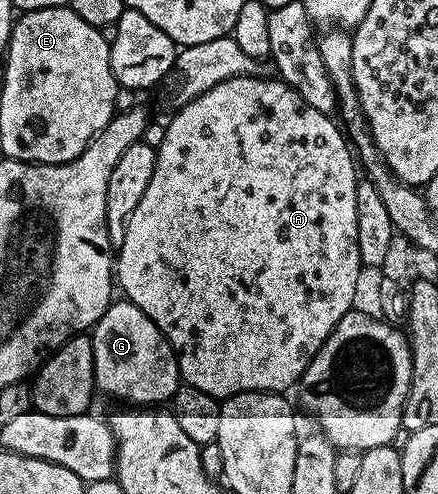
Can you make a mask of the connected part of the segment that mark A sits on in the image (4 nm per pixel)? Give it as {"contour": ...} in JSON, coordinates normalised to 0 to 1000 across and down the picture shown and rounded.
{"contour":[[[530,156],[530,158],[527,158],[527,160],[514,160],[514,162],[511,162],[511,164],[502,164],[502,166],[500,166],[500,168],[495,168],[495,170],[493,170],[493,172],[484,172],[484,180],[475,180],[475,182],[473,182],[473,184],[468,184],[468,186],[466,186],[466,188],[457,188],[457,196],[447,196],[447,198],[445,198],[445,200],[441,200],[441,202],[438,202],[438,204],[429,204],[429,206],[427,206],[427,209],[422,209],[422,211],[420,211],[420,213],[418,213],[418,217],[409,217],[409,219],[404,219],[404,223],[400,223],[400,225],[397,225],[397,227],[395,227],[395,231],[397,231],[397,235],[393,235],[393,237],[390,237],[390,241],[388,241],[388,251],[384,251],[384,253],[381,253],[381,257],[379,257],[379,267],[374,267],[374,269],[372,269],[372,273],[370,273],[370,291],[368,291],[368,289],[365,289],[365,287],[363,287],[363,289],[361,289],[361,291],[358,291],[358,298],[356,298],[356,304],[358,304],[358,308],[361,308],[361,316],[358,316],[358,318],[356,318],[356,342],[347,342],[347,366],[338,366],[338,383],[329,383],[329,399],[320,399],[320,415],[311,415],[311,423],[301,423],[301,439],[292,439],[292,455],[290,455],[290,457],[288,457],[288,462],[285,462],[285,464],[283,464],[283,488],[281,488],[281,490],[279,490],[279,498],[276,498],[276,500],[272,500],[272,502],[267,502],[267,508],[265,508],[265,573],[267,573],[267,579],[269,579],[269,581],[272,581],[272,583],[274,583],[274,589],[281,589],[281,593],[283,593],[283,595],[288,595],[288,597],[281,597],[281,599],[285,599],[285,603],[288,603],[288,605],[290,605],[290,607],[295,607],[295,611],[301,611],[301,613],[308,613],[308,615],[311,615],[311,617],[313,617],[313,619],[315,619],[315,623],[320,623],[320,626],[322,626],[322,630],[324,630],[324,632],[326,632],[326,634],[329,634],[329,636],[331,636],[331,638],[336,638],[336,642],[340,642],[340,644],[342,644],[342,648],[347,648],[347,650],[349,650],[349,652],[352,652],[352,656],[356,656],[356,660],[361,660],[361,664],[363,664],[363,666],[365,666],[365,674],[374,674],[374,682],[377,682],[377,684],[379,684],[379,686],[381,686],[381,690],[386,690],[386,692],[388,692],[388,704],[390,704],[390,706],[393,706],[393,709],[397,709],[397,721],[402,721],[402,725],[406,725],[406,757],[409,757],[409,761],[413,761],[413,765],[416,765],[416,767],[418,767],[418,769],[422,769],[422,773],[425,773],[425,775],[427,775],[427,777],[432,777],[432,781],[436,781],[436,783],[445,783],[445,785],[447,785],[447,787],[457,787],[457,789],[459,789],[459,791],[463,791],[463,794],[466,794],[466,796],[475,796],[475,798],[477,798],[477,800],[484,800],[484,802],[491,802],[491,804],[523,804],[523,802],[527,802],[527,800],[546,800],[546,798],[548,798],[548,796],[550,796],[550,791],[612,791],[612,794],[619,794],[619,796],[644,796],[644,794],[651,794],[651,791],[653,791],[653,789],[655,789],[655,787],[653,787],[653,785],[651,785],[651,783],[662,783],[662,785],[669,785],[669,783],[671,783],[671,781],[674,781],[674,777],[678,777],[678,773],[680,773],[680,769],[683,769],[683,767],[687,767],[687,765],[689,765],[689,757],[692,757],[692,755],[696,755],[696,753],[699,753],[699,741],[701,741],[701,739],[703,739],[703,737],[708,737],[708,735],[710,735],[710,733],[712,733],[712,731],[715,731],[715,729],[717,729],[717,719],[719,719],[719,717],[721,717],[721,715],[724,715],[724,711],[726,711],[726,709],[731,709],[731,706],[733,706],[733,702],[735,702],[735,700],[737,700],[737,698],[740,698],[740,690],[742,690],[742,688],[744,688],[744,684],[749,684],[749,680],[753,680],[753,678],[756,678],[756,676],[758,676],[758,674],[760,674],[760,670],[763,670],[763,668],[765,668],[765,666],[767,666],[767,658],[769,658],[769,656],[772,656],[772,652],[774,652],[774,650],[776,650],[776,642],[785,642],[785,640],[788,640],[788,638],[790,638],[790,636],[792,636],[792,634],[795,634],[795,632],[799,632],[799,630],[801,630],[801,626],[804,626],[804,623],[806,623],[806,619],[808,619],[808,603],[811,603],[811,601],[813,601],[813,561],[815,561],[815,559],[817,559],[817,557],[820,557],[820,555],[822,555],[822,551],[826,551],[826,543],[829,543],[829,536],[826,536],[826,522],[824,522],[824,520],[822,520],[822,496],[820,496],[820,494],[817,494],[817,482],[815,482],[815,480],[813,480],[813,383],[815,383],[815,381],[817,381],[817,372],[820,372],[820,368],[822,368],[822,356],[817,356],[817,346],[820,346],[820,340],[817,340],[817,338],[815,338],[815,336],[813,336],[813,314],[811,314],[811,308],[808,308],[808,306],[806,306],[806,304],[804,304],[804,298],[801,298],[801,291],[799,291],[799,289],[797,289],[797,287],[795,287],[795,281],[792,281],[792,275],[790,275],[790,273],[788,273],[788,271],[785,271],[785,265],[783,265],[783,259],[781,259],[781,257],[779,257],[779,255],[774,255],[774,251],[772,251],[772,249],[769,249],[769,247],[765,247],[765,243],[763,243],[763,241],[760,241],[760,239],[756,239],[756,235],[751,235],[751,233],[742,233],[742,231],[740,231],[740,229],[731,229],[731,221],[712,221],[712,213],[703,213],[703,204],[694,204],[694,196],[685,196],[685,188],[676,188],[676,186],[674,186],[674,184],[671,184],[671,182],[669,182],[669,180],[667,180],[667,178],[662,178],[662,174],[660,174],[660,172],[655,172],[655,168],[646,168],[646,166],[644,166],[644,162],[642,162],[642,158],[635,158],[635,156],[610,156],[610,158],[603,158],[603,160],[587,160],[587,158],[584,158],[584,156]]]}

